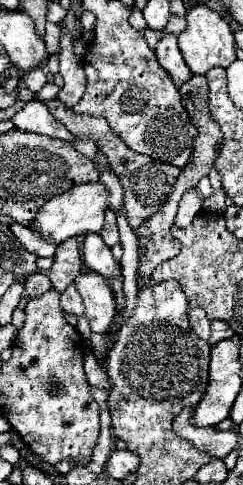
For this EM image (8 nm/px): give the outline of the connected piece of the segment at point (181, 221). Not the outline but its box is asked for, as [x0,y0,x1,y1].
[174,187,202,227]

